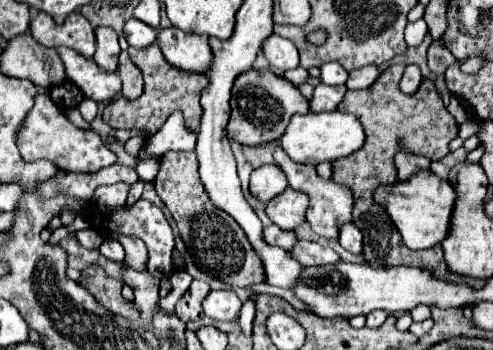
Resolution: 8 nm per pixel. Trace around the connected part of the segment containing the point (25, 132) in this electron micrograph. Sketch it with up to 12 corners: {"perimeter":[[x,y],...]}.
{"perimeter":[[35,97],[17,145],[25,161],[97,173],[117,155],[93,129],[75,127]]}

